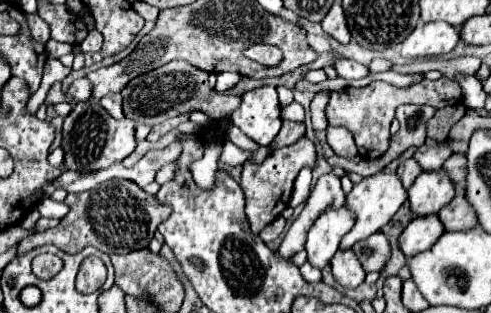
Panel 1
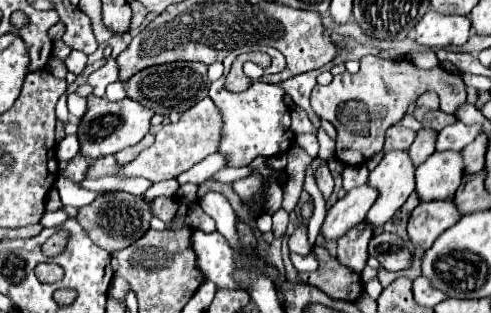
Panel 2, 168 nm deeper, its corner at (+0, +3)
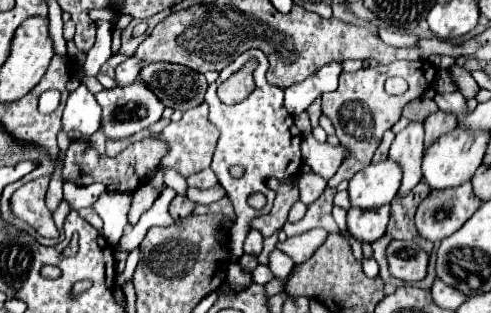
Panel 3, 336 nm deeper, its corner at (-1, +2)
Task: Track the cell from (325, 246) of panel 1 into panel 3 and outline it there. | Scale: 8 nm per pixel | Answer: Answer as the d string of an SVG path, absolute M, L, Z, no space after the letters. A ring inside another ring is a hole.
M386 157L384 161L372 163L350 179L348 187L350 203L354 207L370 207L370 209L386 205L396 197L400 181L402 167L394 159Z

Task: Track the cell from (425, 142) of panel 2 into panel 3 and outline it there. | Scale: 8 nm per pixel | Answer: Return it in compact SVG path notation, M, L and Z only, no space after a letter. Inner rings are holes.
M436 111L430 117L426 117L424 121L424 129L426 129L426 147L430 147L430 143L434 143L434 139L438 139L442 133L454 129L458 123L458 117L454 113L444 113L444 111Z

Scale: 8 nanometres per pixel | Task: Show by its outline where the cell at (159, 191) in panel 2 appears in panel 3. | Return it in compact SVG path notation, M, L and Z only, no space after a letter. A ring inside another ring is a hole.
M102 195L94 203L94 211L102 217L104 231L108 231L108 235L104 235L104 239L112 247L120 241L122 231L128 223L126 215L130 209L130 201L132 201L132 195Z

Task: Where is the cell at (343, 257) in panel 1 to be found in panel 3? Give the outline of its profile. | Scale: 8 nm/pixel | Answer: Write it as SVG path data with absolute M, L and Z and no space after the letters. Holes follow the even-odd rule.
M382 205L376 209L360 209L350 207L348 209L348 229L350 233L362 243L362 241L376 241L386 233L386 225L390 219L390 205Z

